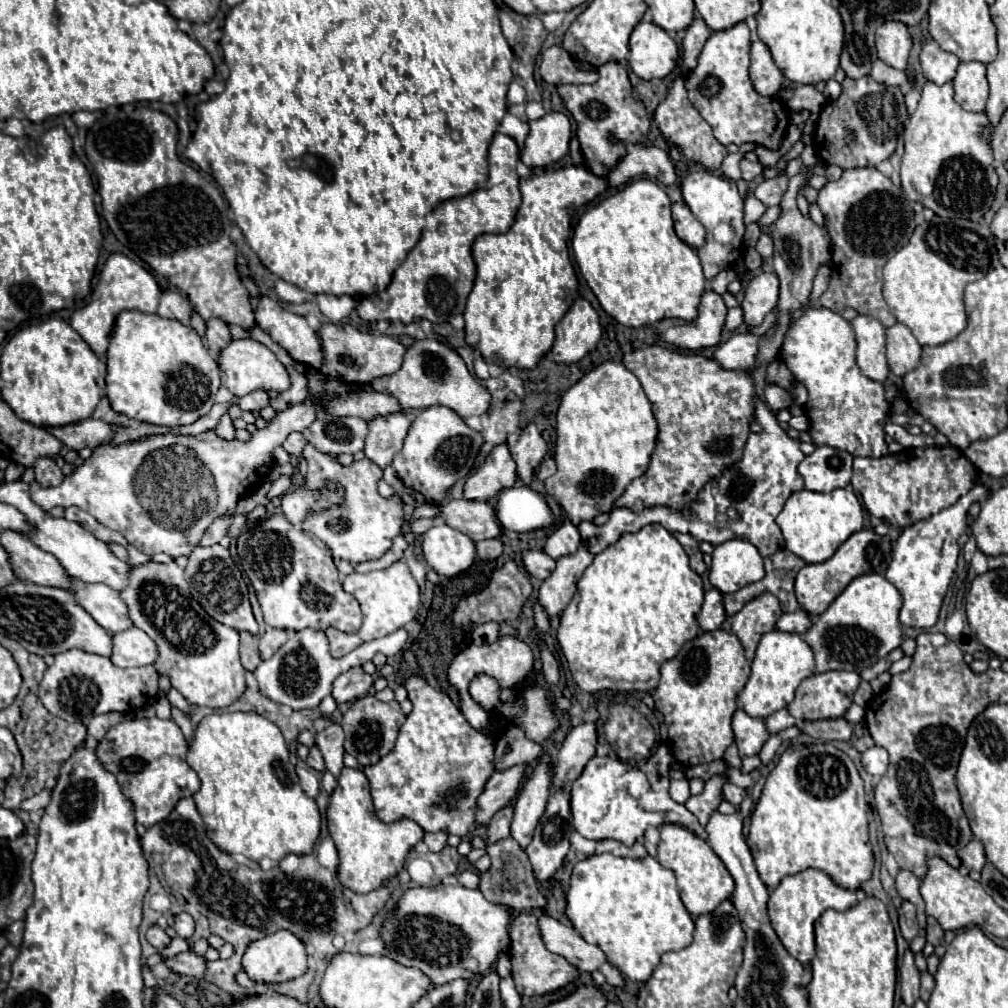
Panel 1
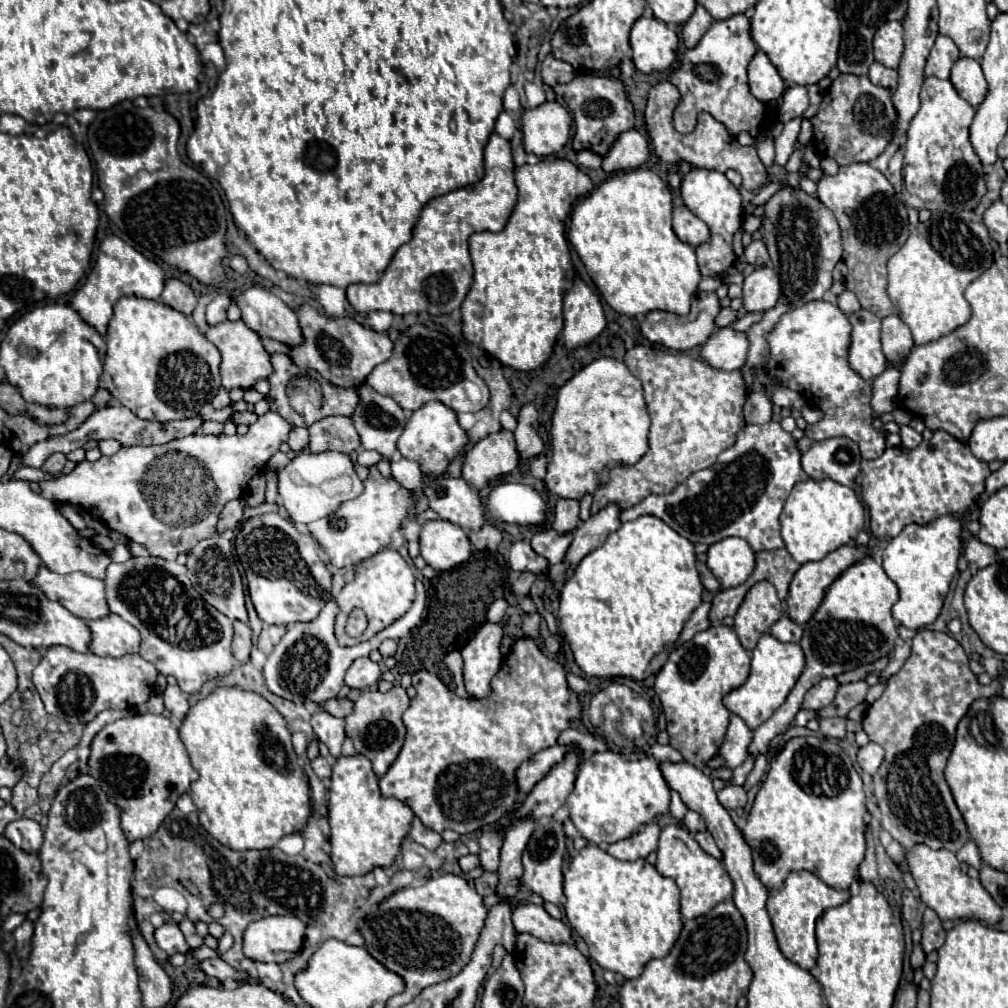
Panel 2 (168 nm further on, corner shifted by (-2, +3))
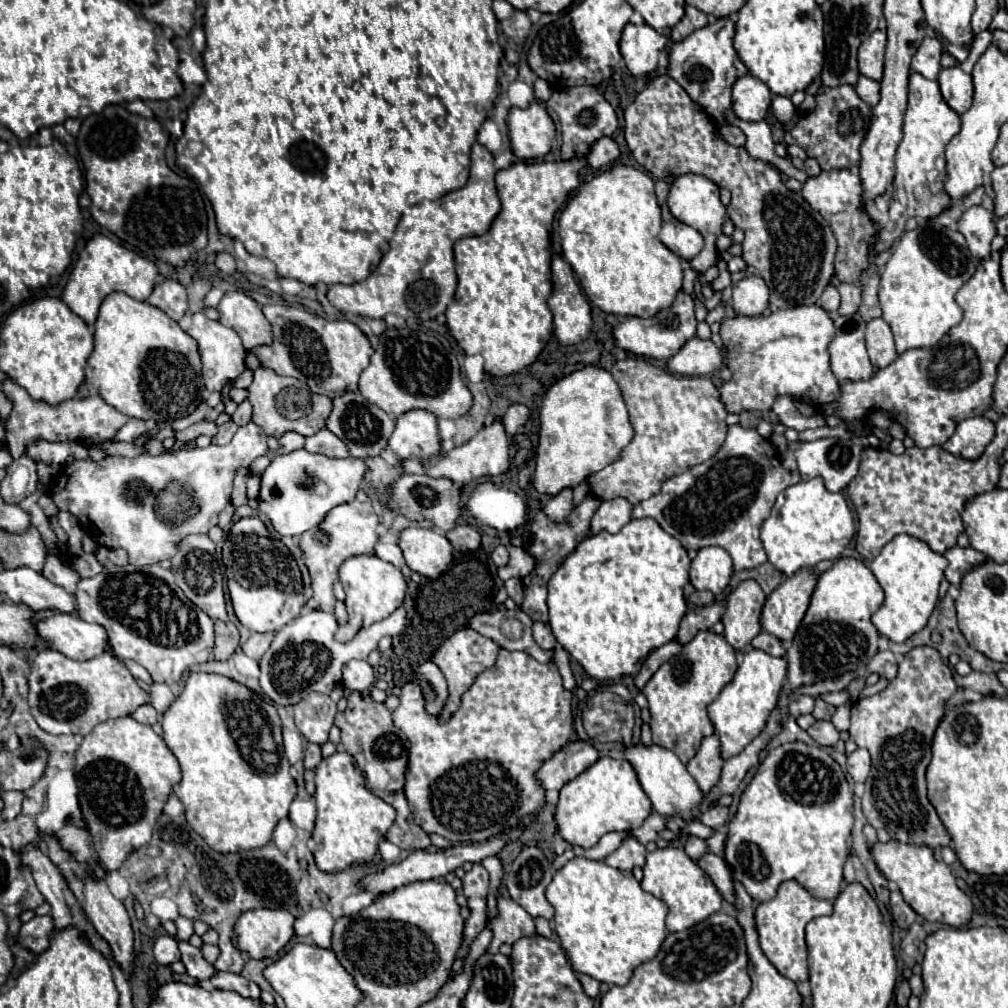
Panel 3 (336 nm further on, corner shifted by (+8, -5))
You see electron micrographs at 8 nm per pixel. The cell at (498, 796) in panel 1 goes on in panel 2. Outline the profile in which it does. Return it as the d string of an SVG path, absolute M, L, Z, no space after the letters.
M555 745L525 761L517 769L517 785L521 793L529 793L535 787L535 783L539 783L557 763L561 763L569 751L575 751L575 749L569 745Z

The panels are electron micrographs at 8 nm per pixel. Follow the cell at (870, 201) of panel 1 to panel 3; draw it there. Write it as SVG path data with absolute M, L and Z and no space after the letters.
M847 169L821 171L819 177L809 177L803 185L805 201L815 211L819 211L821 217L831 225L833 235L839 243L839 249L835 255L835 277L841 283L851 283L851 285L855 283L857 287L863 289L861 305L859 305L857 313L865 321L871 321L875 317L881 317L881 307L879 307L879 299L877 299L877 287L879 287L879 273L877 273L877 265L875 265L877 255L871 253L871 249L879 241L879 223L875 223L869 217L867 209L863 207L861 195L863 195L861 177Z

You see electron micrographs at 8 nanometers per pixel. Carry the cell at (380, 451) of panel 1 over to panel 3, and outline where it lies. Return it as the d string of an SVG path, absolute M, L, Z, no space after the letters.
M351 391L333 399L333 411L327 419L327 429L333 431L349 447L353 457L359 457L359 459L381 455L381 451L387 445L387 439L393 433L393 427L395 427L393 417L389 417L377 405L371 405L361 393L351 393Z

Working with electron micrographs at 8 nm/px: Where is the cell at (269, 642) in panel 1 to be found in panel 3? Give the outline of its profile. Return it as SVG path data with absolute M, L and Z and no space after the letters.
M253 633L253 635L247 639L247 643L243 645L245 655L253 657L255 661L259 661L261 655L267 651L271 639L273 639L273 633L263 633L263 635L261 635L261 633Z

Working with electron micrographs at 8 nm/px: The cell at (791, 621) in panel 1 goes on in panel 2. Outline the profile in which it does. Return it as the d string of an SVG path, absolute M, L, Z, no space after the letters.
M783 615L783 617L771 627L769 633L771 633L775 639L783 641L783 643L799 643L799 639L801 639L801 635L803 635L803 627L797 625L797 623L793 623L787 615Z

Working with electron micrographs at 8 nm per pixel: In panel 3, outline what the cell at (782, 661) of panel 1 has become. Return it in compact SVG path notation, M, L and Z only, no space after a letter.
M751 649L745 653L733 681L719 693L719 697L707 707L709 717L721 739L721 755L729 759L743 751L743 747L761 733L767 723L769 713L775 709L783 681L787 677L787 661L783 657L773 657L761 649Z

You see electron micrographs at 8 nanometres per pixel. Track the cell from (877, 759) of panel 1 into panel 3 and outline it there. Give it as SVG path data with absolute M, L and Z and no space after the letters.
M857 749L847 757L847 771L855 781L865 781L871 769L871 757L867 749Z

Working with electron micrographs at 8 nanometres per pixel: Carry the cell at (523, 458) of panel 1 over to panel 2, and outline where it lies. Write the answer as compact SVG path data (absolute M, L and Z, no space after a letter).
M527 403L521 407L519 417L517 417L517 429L513 431L519 455L523 459L533 459L543 451L543 441L535 429L537 423L537 409L535 405Z

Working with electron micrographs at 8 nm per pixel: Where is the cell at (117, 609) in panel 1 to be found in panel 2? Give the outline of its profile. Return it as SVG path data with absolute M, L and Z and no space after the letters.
M39 565L35 579L29 583L43 591L47 599L61 603L67 611L81 619L101 619L109 615L105 585L101 579L83 573L59 575L49 571L45 565Z

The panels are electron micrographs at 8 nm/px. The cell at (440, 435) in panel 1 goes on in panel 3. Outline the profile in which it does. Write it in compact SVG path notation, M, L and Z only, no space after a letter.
M407 411L397 417L389 447L399 459L435 457L441 451L437 417L431 411Z

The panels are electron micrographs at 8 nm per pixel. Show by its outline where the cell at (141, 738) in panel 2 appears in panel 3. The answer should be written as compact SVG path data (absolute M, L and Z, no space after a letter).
M133 717L109 719L105 723L99 723L89 735L85 735L75 755L75 773L79 787L79 805L89 823L89 829L93 831L93 837L97 839L99 859L107 869L119 869L131 851L151 841L153 825L157 823L163 805L173 791L173 785L181 781L177 757L151 729L151 725L137 723Z

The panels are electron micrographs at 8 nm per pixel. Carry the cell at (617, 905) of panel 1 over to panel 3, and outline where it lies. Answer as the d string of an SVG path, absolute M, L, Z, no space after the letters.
M575 857L553 875L553 881L549 883L545 893L549 903L555 907L555 933L569 961L573 963L573 969L579 973L587 973L601 983L627 985L633 969L641 963L651 961L667 937L667 903L643 891L631 871L619 871L613 867L605 867L603 861Z

